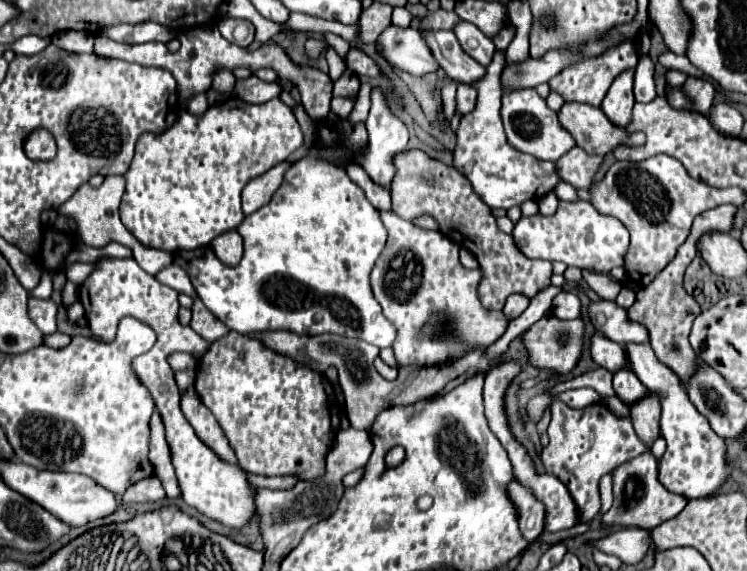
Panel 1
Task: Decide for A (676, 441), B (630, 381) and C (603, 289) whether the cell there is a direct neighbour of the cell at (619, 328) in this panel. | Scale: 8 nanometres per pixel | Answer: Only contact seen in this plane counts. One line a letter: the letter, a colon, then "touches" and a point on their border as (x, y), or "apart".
A: touches (636, 342)
B: apart
C: touches (608, 299)

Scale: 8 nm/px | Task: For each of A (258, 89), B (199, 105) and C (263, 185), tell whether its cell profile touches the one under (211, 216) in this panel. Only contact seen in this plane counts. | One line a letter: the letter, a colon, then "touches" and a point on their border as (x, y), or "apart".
A: touches (252, 103)
B: touches (193, 114)
C: touches (249, 182)

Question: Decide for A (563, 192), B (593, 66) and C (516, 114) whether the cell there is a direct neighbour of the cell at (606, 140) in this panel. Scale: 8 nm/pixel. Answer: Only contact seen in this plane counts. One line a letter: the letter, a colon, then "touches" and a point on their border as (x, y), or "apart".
A: apart
B: touches (583, 103)
C: touches (566, 129)

